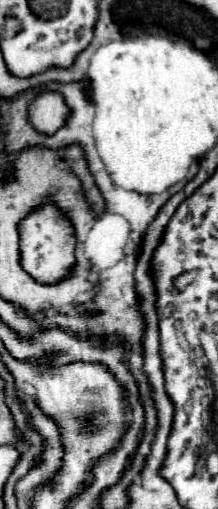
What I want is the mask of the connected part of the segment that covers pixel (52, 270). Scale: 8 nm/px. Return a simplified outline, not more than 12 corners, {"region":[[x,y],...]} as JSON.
{"region":[[48,200],[18,224],[22,270],[38,284],[70,278],[74,226]]}

